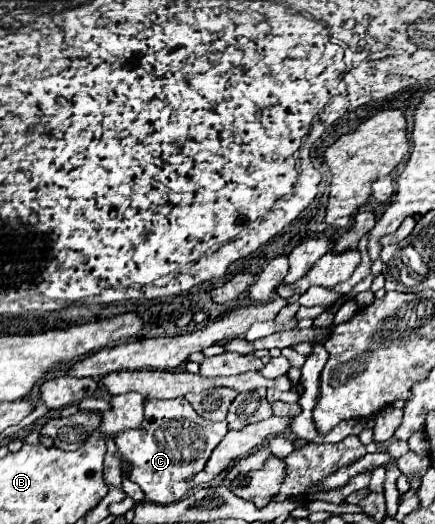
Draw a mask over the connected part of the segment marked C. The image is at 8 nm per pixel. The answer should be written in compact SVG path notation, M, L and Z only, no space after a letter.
M184 398L174 400L146 400L144 420L134 430L122 430L114 436L122 462L130 464L128 478L136 482L148 502L172 504L190 492L196 484L192 480L208 462L212 450L226 436L226 422L208 422L200 418Z

